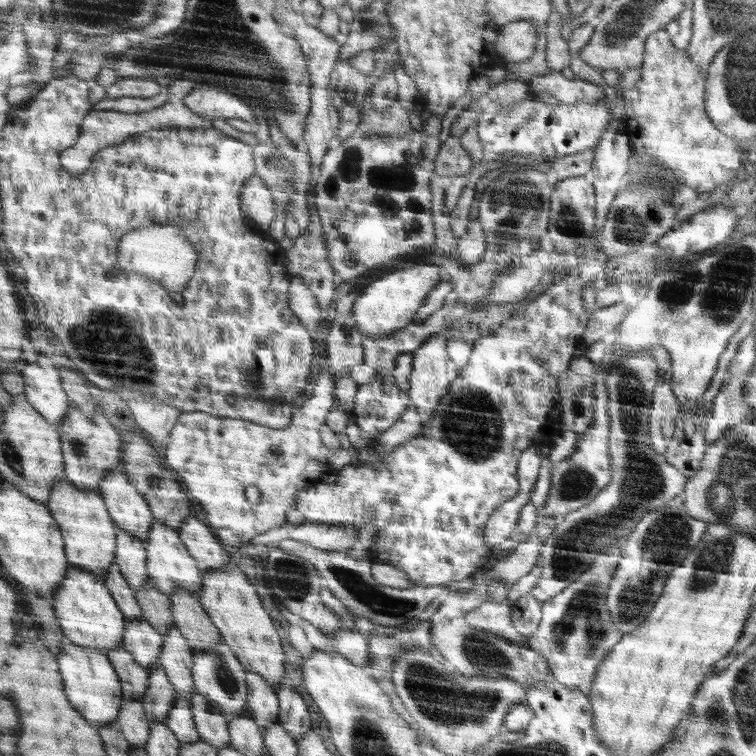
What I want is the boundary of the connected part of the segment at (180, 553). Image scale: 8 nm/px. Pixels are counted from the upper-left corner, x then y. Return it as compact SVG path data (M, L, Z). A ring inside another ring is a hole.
M155 521L155 525L151 526L145 543L146 570L154 586L166 596L171 597L176 589L182 589L198 599L199 592L203 588L204 570L187 549L179 537L179 533L171 526Z

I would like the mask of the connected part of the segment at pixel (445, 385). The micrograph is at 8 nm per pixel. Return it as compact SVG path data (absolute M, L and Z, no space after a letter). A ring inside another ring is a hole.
M436 334L428 342L422 344L420 350L414 352L414 370L409 378L410 390L408 390L407 396L419 413L424 412L428 418L433 417L437 406L440 405L441 398L447 396L447 392L452 386L452 380L458 376L456 366L446 352L447 339L442 334Z

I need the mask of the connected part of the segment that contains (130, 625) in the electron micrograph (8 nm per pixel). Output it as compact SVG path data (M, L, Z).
M144 618L127 622L123 646L146 670L159 663L162 643L163 634Z

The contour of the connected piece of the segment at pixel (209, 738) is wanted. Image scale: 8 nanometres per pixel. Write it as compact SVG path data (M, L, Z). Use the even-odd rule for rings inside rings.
M195 686L189 701L196 731L200 734L201 740L210 744L216 752L220 752L222 748L228 748L230 746L228 722L216 703L202 696Z

